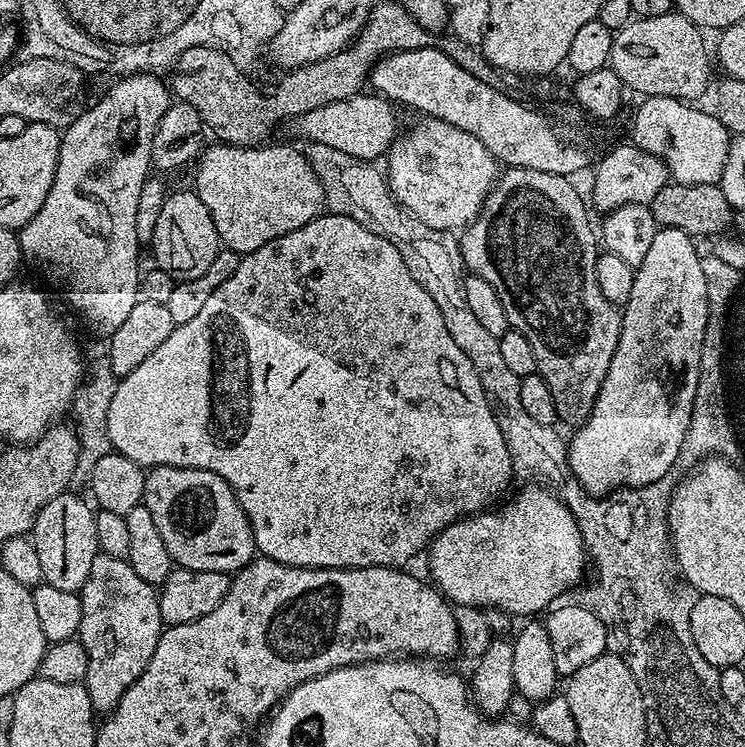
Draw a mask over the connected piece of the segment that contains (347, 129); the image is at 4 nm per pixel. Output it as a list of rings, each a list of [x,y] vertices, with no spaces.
[[[359,94],[346,98],[345,101],[330,102],[326,106],[319,106],[316,110],[310,111],[310,113],[302,113],[294,125],[305,136],[305,141],[333,147],[334,150],[340,150],[343,154],[352,155],[354,159],[376,162],[379,156],[381,159],[388,152],[393,141],[397,139],[395,112],[397,109],[394,107],[393,101],[379,94],[366,95]]]

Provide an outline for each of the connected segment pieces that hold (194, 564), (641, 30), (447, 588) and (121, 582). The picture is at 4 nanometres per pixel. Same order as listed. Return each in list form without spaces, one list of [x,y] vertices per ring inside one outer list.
[[[158,466],[147,469],[144,478],[143,504],[166,542],[166,550],[179,567],[199,572],[227,572],[235,574],[252,563],[257,555],[256,543],[250,522],[234,494],[234,490],[218,474],[201,468],[179,468],[178,466]]]
[[[675,10],[662,14],[662,18],[646,18],[645,20],[636,18],[633,19],[627,26],[620,29],[615,33],[612,38],[612,58],[610,66],[618,74],[618,78],[624,83],[625,89],[631,90],[632,88],[636,92],[640,92],[641,97],[645,96],[673,96],[679,100],[685,102],[696,102],[700,95],[708,88],[708,56],[710,60],[710,48],[704,45],[704,39],[706,39],[705,33],[699,28],[695,28],[687,18]]]
[[[544,486],[536,487],[540,488],[522,489],[509,504],[502,505],[497,512],[485,510],[475,516],[455,520],[432,537],[426,548],[427,575],[431,583],[453,605],[473,604],[475,608],[497,608],[512,616],[532,618],[551,609],[563,597],[560,596],[563,592],[570,591],[583,578],[584,568],[586,572],[586,553],[578,522],[555,492]]]
[[[103,554],[94,558],[94,566],[90,566],[90,578],[86,578],[84,587],[80,589],[82,602],[82,622],[78,639],[86,650],[86,678],[84,689],[90,694],[90,702],[97,713],[107,714],[112,711],[120,695],[146,670],[150,658],[154,654],[154,646],[158,646],[160,633],[166,625],[160,616],[160,598],[157,589],[146,583],[129,566],[127,560],[110,558]]]

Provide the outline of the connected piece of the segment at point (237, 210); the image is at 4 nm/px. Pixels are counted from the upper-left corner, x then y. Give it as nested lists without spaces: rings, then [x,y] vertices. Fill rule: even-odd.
[[[212,142],[201,151],[195,165],[195,194],[202,198],[202,206],[210,210],[210,218],[214,218],[221,245],[229,252],[247,254],[258,250],[258,246],[266,246],[266,242],[282,238],[282,234],[290,234],[321,215],[324,192],[305,153],[288,144],[268,143],[261,143],[257,147],[236,147]]]

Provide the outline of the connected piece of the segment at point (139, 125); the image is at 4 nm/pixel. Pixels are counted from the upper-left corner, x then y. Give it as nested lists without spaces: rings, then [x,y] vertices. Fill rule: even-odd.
[[[148,70],[128,74],[97,104],[89,103],[60,138],[60,165],[56,168],[46,202],[25,228],[19,229],[20,250],[25,261],[33,260],[52,280],[68,284],[68,300],[88,319],[88,324],[103,338],[110,338],[140,299],[140,251],[142,245],[134,226],[138,214],[138,194],[152,168],[150,146],[162,114],[174,103],[169,85]]]

